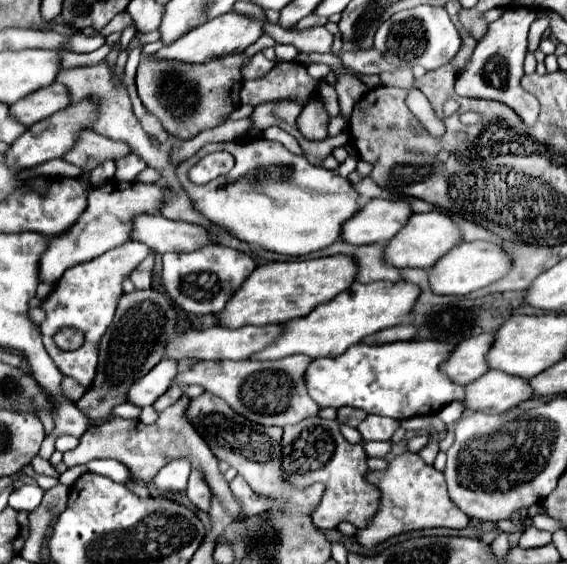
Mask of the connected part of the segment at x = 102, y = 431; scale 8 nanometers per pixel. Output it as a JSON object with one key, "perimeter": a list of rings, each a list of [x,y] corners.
{"perimeter":[[[183,395],[175,405],[167,407],[153,425],[145,425],[145,423],[133,421],[133,419],[113,417],[113,419],[97,425],[95,429],[91,429],[91,433],[85,433],[81,437],[77,449],[63,454],[63,463],[67,467],[73,467],[73,465],[87,463],[91,459],[115,459],[115,461],[127,465],[135,479],[151,481],[155,477],[155,473],[159,473],[159,469],[163,465],[167,465],[167,461],[173,461],[175,457],[191,457],[191,465],[195,469],[201,469],[201,473],[205,473],[205,479],[207,479],[211,491],[219,493],[219,497],[223,497],[223,505],[227,505],[227,509],[231,509],[231,515],[237,519],[239,503],[235,501],[235,497],[231,497],[229,483],[223,479],[223,475],[217,469],[219,459],[213,455],[213,451],[209,449],[205,439],[195,431],[191,421],[187,421],[187,413],[185,413],[187,405],[189,405],[189,397]]]}

